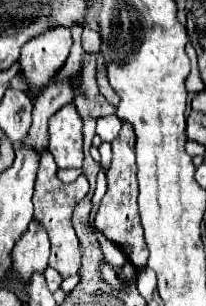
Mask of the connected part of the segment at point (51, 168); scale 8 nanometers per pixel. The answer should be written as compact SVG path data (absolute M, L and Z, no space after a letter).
M43 154L41 162L39 162L37 180L35 180L35 194L33 194L35 214L33 214L33 220L41 222L41 226L47 230L47 236L49 236L49 242L51 242L49 266L55 268L57 272L61 272L63 278L69 278L69 276L77 274L79 268L81 268L81 244L79 244L77 234L73 230L71 217L77 203L83 200L85 194L89 192L89 182L81 174L73 183L63 183L55 176L55 170L57 170L57 166L55 166L53 156Z

